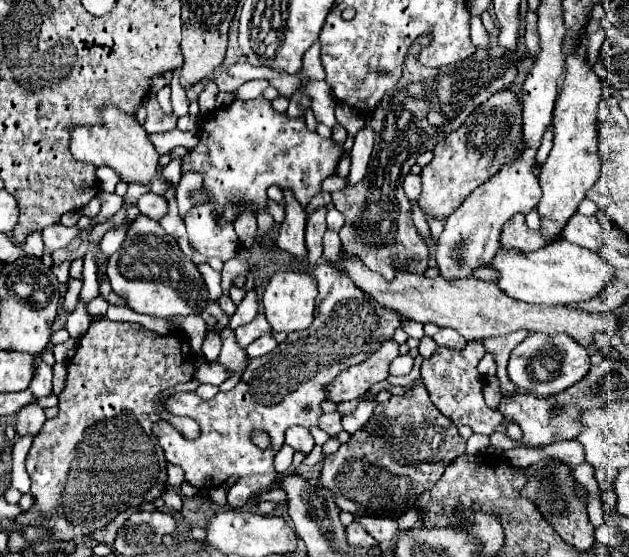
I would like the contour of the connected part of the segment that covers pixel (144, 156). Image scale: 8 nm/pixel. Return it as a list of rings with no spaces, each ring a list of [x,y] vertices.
[[[115,106],[103,108],[103,124],[91,124],[91,126],[75,126],[69,130],[71,140],[69,140],[69,150],[75,160],[79,162],[89,162],[93,166],[109,166],[113,168],[121,180],[125,182],[141,182],[149,184],[155,194],[163,194],[169,190],[167,182],[161,180],[161,172],[157,168],[159,154],[153,148],[153,144],[147,138],[147,132],[143,126],[129,114],[123,114],[115,110]]]

